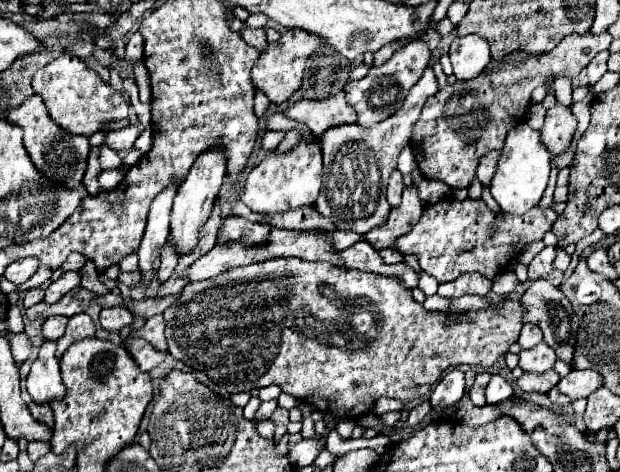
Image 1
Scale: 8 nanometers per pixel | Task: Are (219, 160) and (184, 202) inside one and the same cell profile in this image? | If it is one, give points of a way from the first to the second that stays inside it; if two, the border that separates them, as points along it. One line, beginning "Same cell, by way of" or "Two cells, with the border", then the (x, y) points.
Same cell, by way of (214, 177)

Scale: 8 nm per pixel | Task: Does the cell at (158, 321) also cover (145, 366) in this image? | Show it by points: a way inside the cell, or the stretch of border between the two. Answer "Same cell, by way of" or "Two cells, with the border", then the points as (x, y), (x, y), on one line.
Two cells, with the border (129, 337), (133, 339), (146, 340), (146, 342), (149, 342), (152, 346), (155, 346), (155, 349), (167, 351)

